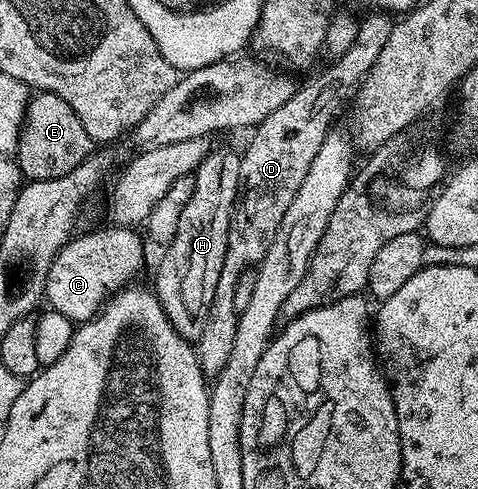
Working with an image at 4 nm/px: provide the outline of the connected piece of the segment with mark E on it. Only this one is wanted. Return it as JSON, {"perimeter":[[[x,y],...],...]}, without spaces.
{"perimeter":[[[40,91],[28,98],[27,115],[23,119],[17,152],[17,162],[24,180],[65,177],[65,173],[73,173],[73,169],[77,169],[77,165],[81,165],[92,150],[89,133],[85,133],[81,121],[77,121],[77,113],[73,113],[73,109],[69,109],[61,97]]]}

